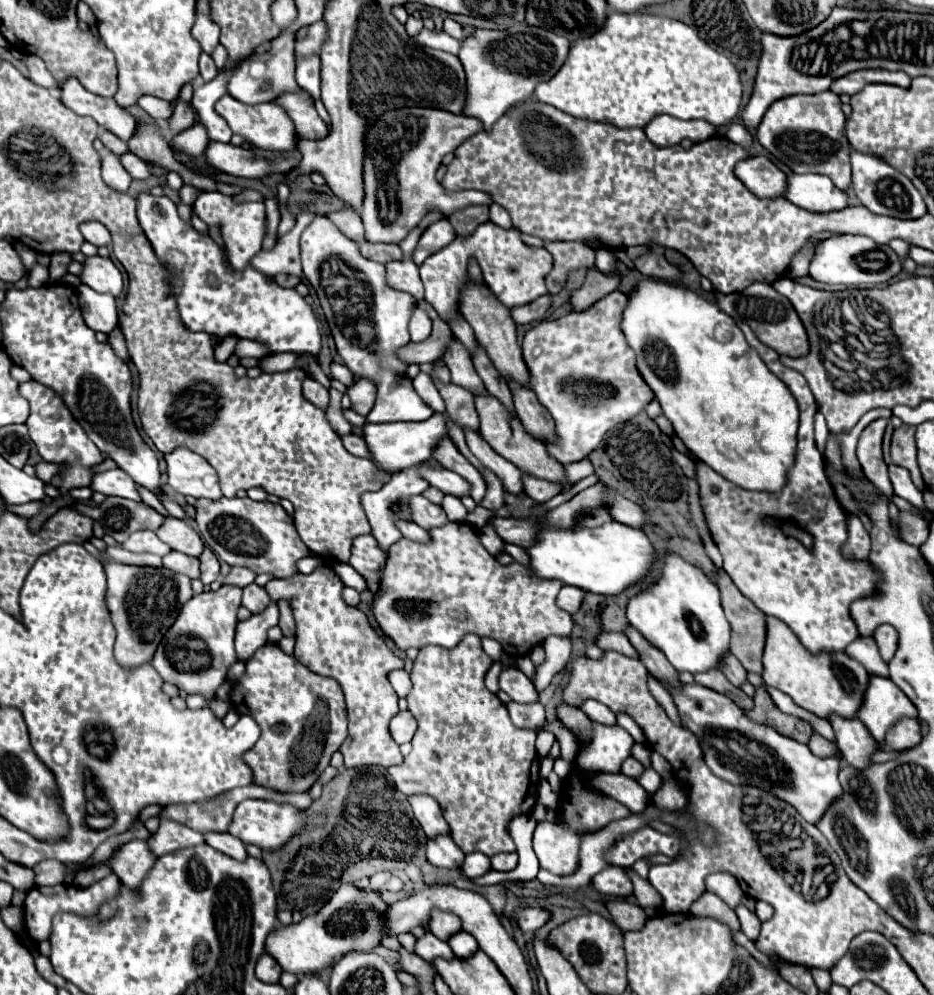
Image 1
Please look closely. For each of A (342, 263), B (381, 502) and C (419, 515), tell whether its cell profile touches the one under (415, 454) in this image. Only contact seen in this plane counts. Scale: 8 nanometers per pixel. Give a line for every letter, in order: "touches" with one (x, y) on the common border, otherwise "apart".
A: touches (400, 421)
B: touches (404, 469)
C: apart

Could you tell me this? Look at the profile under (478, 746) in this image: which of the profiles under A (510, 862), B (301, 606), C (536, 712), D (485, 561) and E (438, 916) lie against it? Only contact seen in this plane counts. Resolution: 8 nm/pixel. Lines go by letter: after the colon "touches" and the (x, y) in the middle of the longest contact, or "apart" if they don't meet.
A: touches (503, 852)
B: touches (397, 764)
C: touches (519, 726)
D: touches (454, 645)
E: apart

